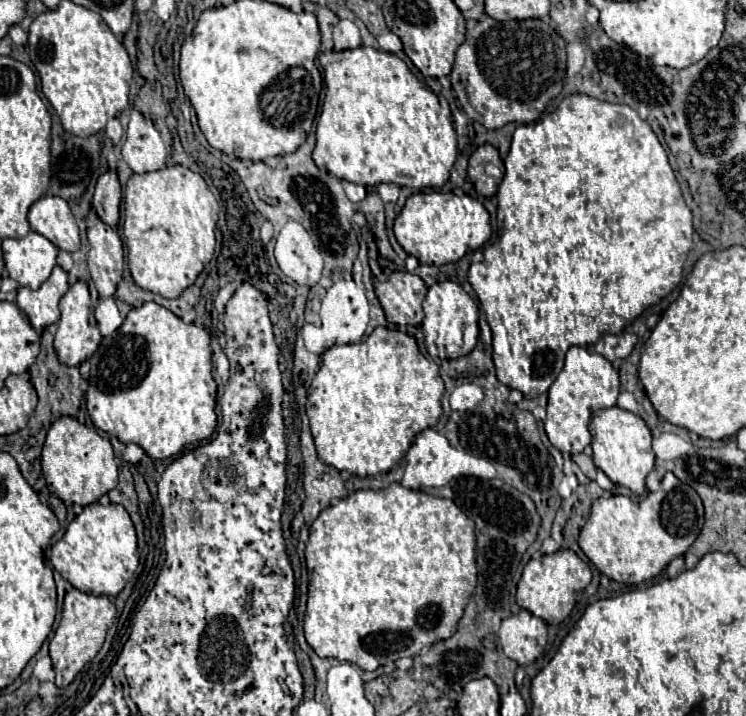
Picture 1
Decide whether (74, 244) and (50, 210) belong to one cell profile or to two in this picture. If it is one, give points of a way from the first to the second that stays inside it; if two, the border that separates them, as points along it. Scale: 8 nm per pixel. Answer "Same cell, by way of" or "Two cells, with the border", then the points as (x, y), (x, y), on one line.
Same cell, by way of (63, 236)

